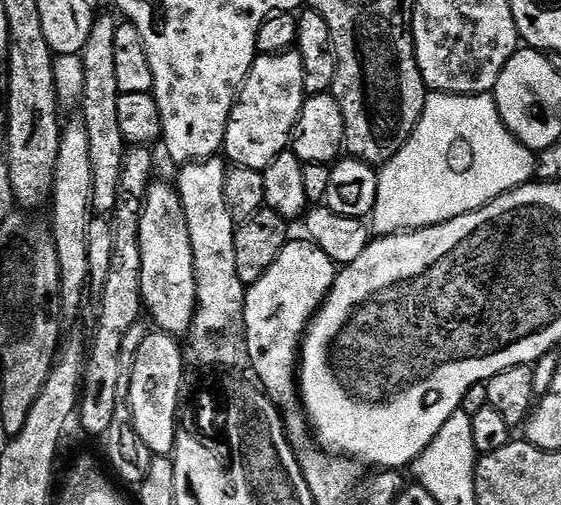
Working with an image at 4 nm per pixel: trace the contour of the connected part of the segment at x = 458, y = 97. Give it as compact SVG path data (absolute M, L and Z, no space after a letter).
M427 93L424 112L412 136L396 152L394 159L381 167L372 215L373 233L385 236L408 230L420 230L423 226L438 226L441 222L471 214L484 208L501 194L526 185L535 174L535 151L527 148L506 127L490 94Z

